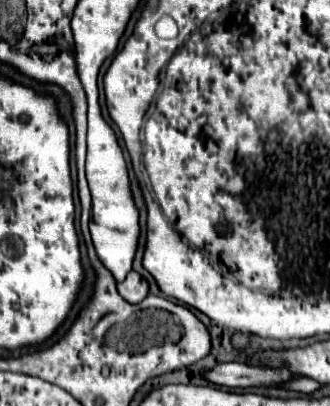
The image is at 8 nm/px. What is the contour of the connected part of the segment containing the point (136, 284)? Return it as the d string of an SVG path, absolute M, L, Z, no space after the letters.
M134 270L128 272L126 280L120 282L116 288L118 288L118 294L130 304L140 304L148 296L148 282Z

